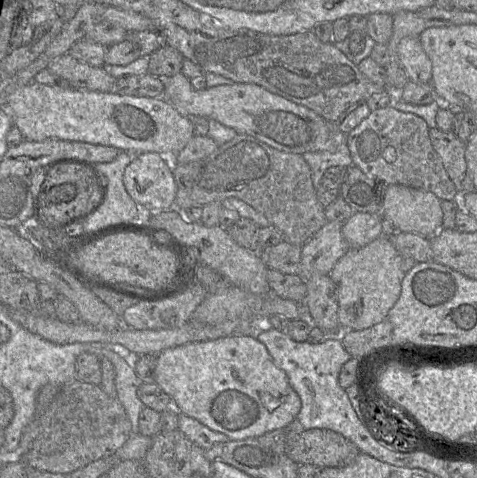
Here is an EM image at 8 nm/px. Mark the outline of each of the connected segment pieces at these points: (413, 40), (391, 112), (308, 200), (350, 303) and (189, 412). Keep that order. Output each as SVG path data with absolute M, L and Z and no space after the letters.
M404 37L397 45L396 58L402 64L409 81L430 83L431 60L425 53L419 37Z
M391 105L371 111L368 117L346 135L353 165L388 185L428 191L441 201L458 200L459 191L431 144L429 129L423 118L399 111Z
M237 134L202 159L173 165L172 172L176 184L173 208L178 210L234 197L263 214L281 231L285 242L297 246L303 246L328 222L303 155L279 151L248 135Z
M381 235L358 249L349 249L335 264L330 277L337 287L338 321L342 330L362 330L385 319L399 299L404 272L402 256L390 237Z
M234 335L190 342L163 350L156 358L155 383L170 396L173 408L211 430L227 435L230 440L244 440L285 429L301 409L301 400L290 386L285 372L274 364L265 345L254 336Z

